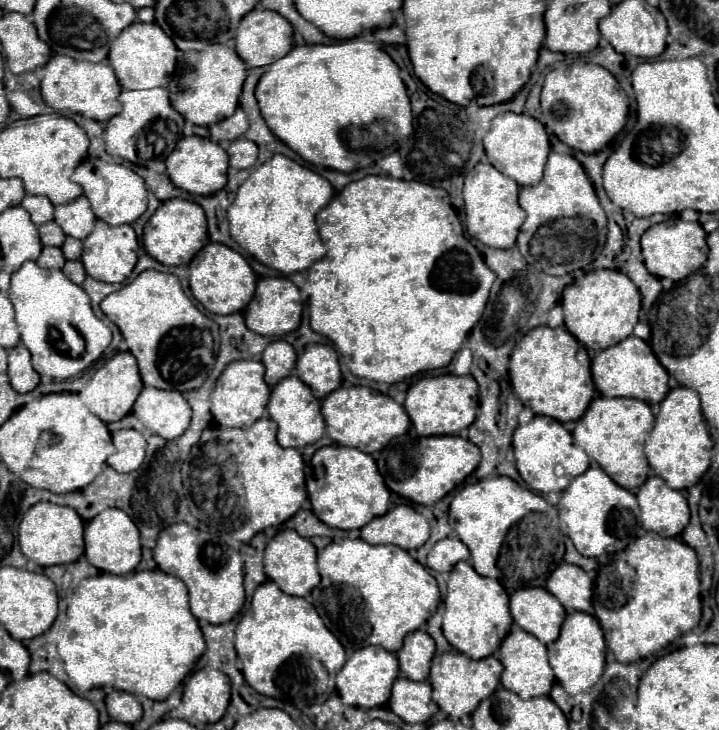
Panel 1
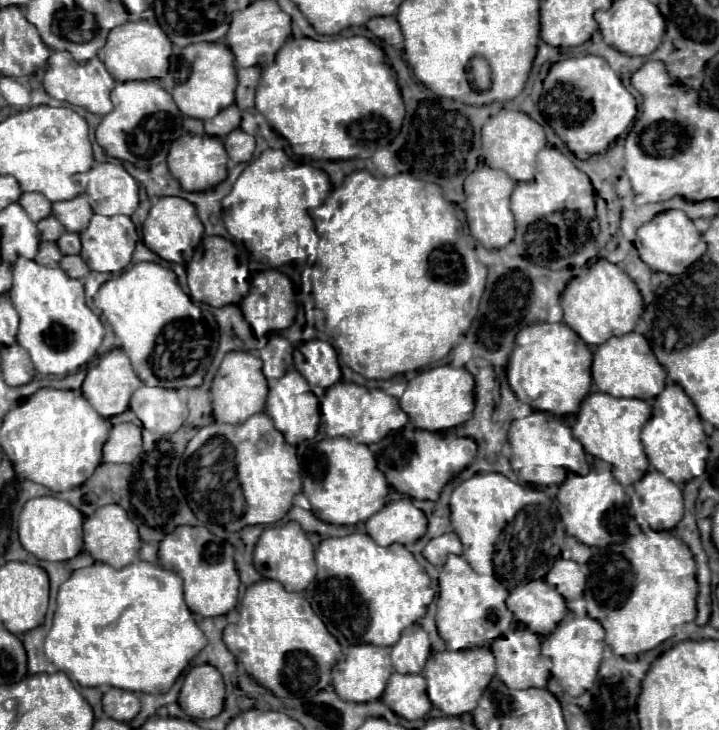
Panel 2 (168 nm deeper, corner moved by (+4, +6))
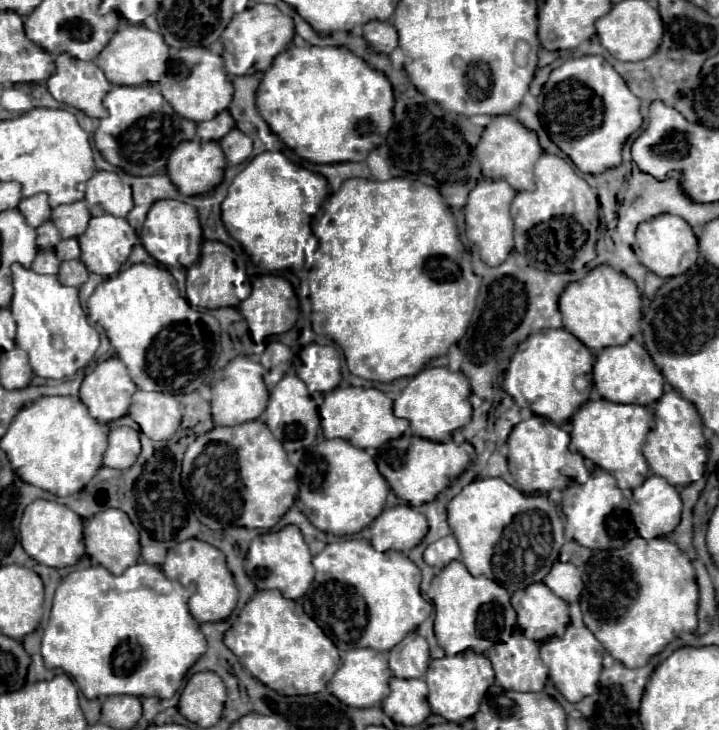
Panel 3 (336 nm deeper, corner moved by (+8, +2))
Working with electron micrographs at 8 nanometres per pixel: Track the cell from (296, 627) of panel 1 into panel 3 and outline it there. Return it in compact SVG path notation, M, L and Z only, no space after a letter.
M278 590L256 592L238 616L238 624L228 630L224 642L254 678L284 696L316 694L324 690L340 666L334 642L298 602L284 598Z

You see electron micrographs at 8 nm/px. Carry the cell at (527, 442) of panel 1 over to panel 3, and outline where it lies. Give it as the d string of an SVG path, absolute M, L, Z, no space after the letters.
M532 416L516 424L508 438L508 466L522 492L550 492L564 490L570 484L584 484L590 476L584 458L576 452L570 452L570 434L552 424L548 418Z

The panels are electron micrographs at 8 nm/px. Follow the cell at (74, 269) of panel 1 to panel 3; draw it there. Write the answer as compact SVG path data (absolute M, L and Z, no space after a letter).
M80 260L62 262L60 272L58 272L58 280L64 286L82 286L88 280L88 270Z

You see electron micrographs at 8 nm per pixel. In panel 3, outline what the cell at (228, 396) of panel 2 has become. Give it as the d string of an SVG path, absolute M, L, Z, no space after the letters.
M238 356L224 366L222 378L212 388L212 418L216 426L238 426L240 422L256 420L264 412L264 406L268 404L268 390L262 374L262 364L248 356Z

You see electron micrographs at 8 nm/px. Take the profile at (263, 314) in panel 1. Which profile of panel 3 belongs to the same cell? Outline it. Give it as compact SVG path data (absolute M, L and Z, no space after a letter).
M276 274L254 277L250 296L240 304L240 314L246 318L254 342L262 342L268 336L288 332L298 318L298 298L286 278Z

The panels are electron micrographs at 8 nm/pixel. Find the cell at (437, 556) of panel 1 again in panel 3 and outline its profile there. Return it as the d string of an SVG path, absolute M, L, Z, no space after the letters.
M444 536L438 542L430 544L424 552L424 560L426 564L430 564L432 568L444 568L448 562L456 560L460 556L460 548L454 536Z

